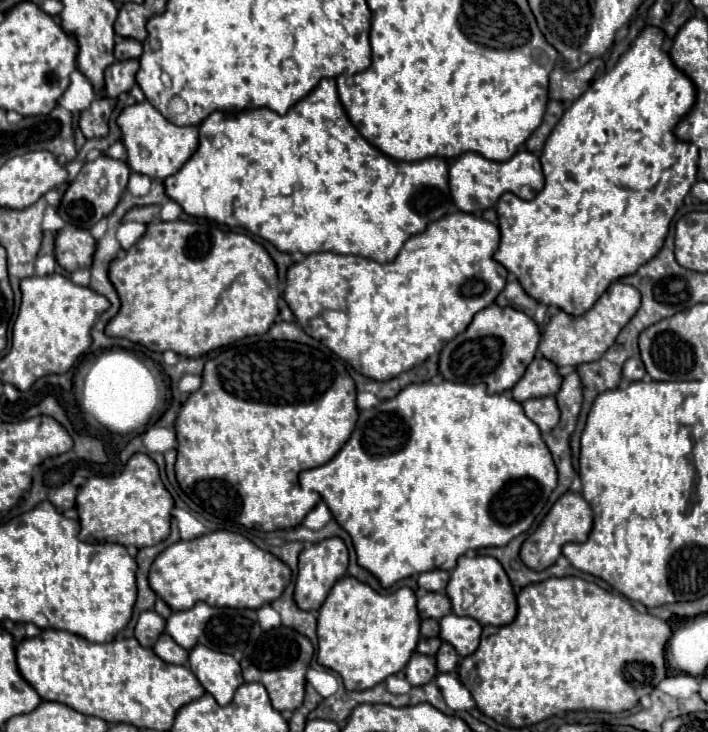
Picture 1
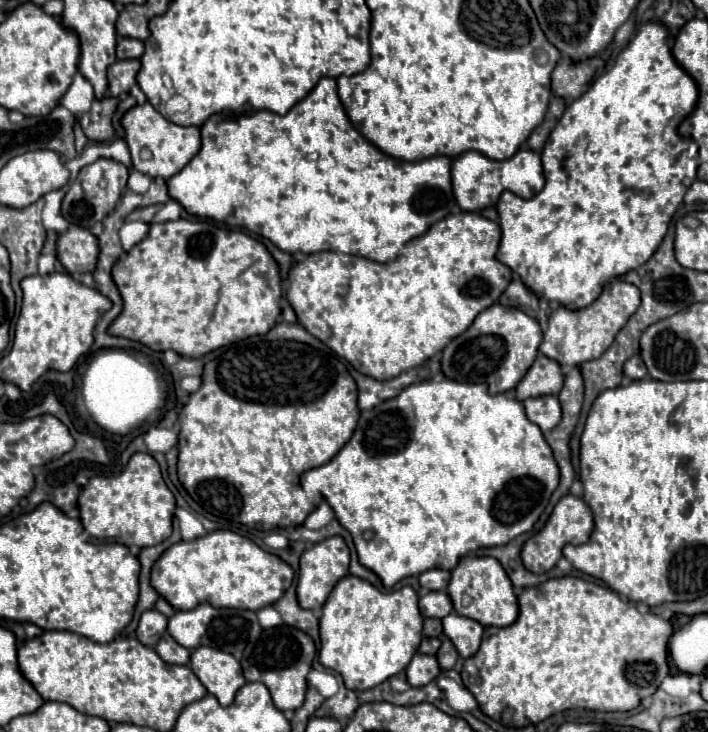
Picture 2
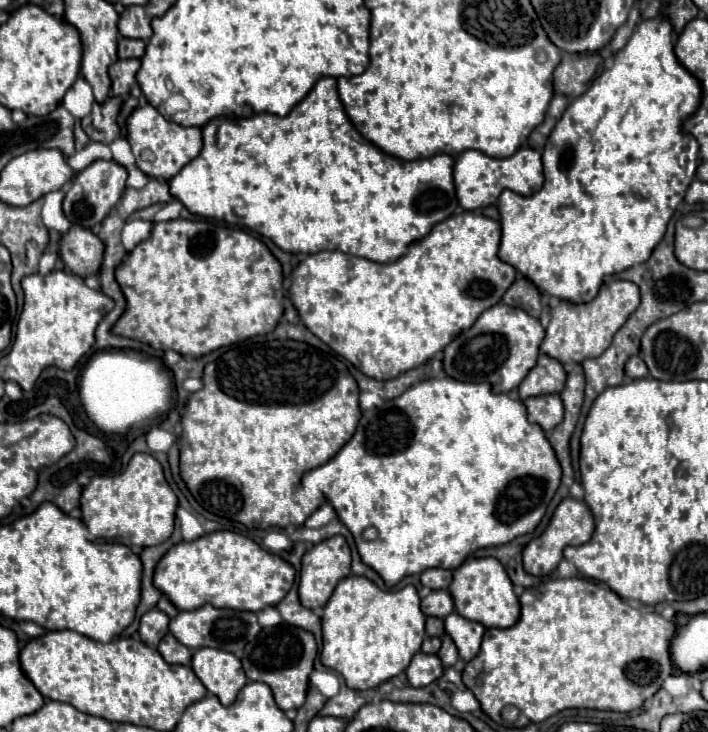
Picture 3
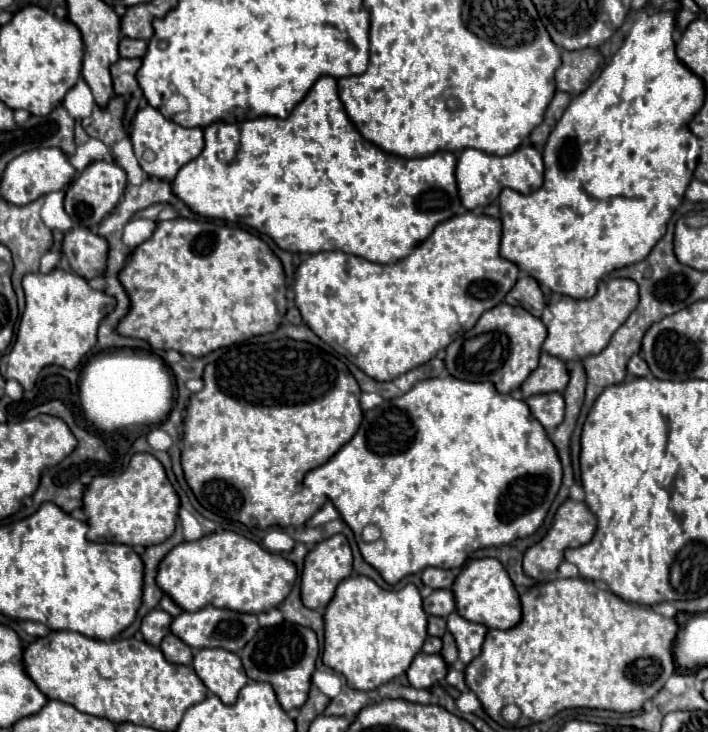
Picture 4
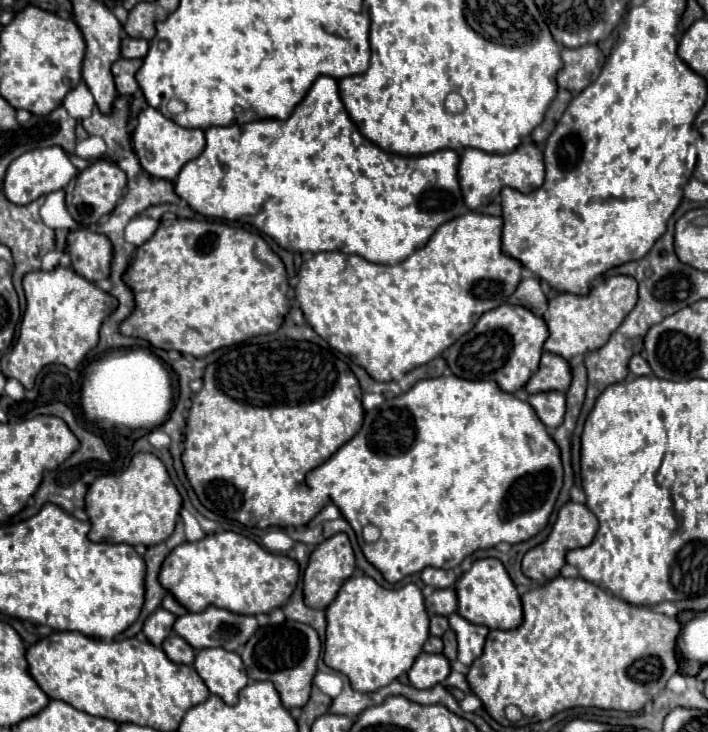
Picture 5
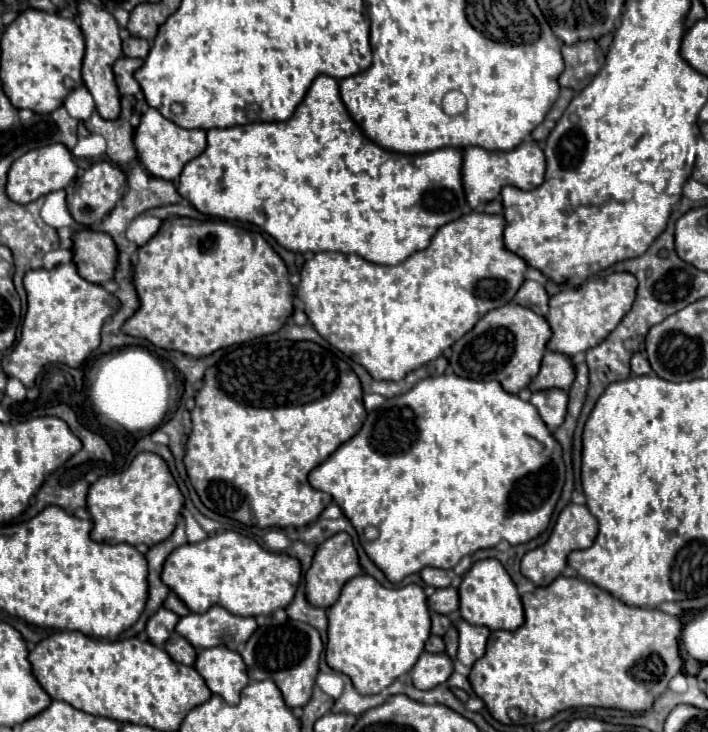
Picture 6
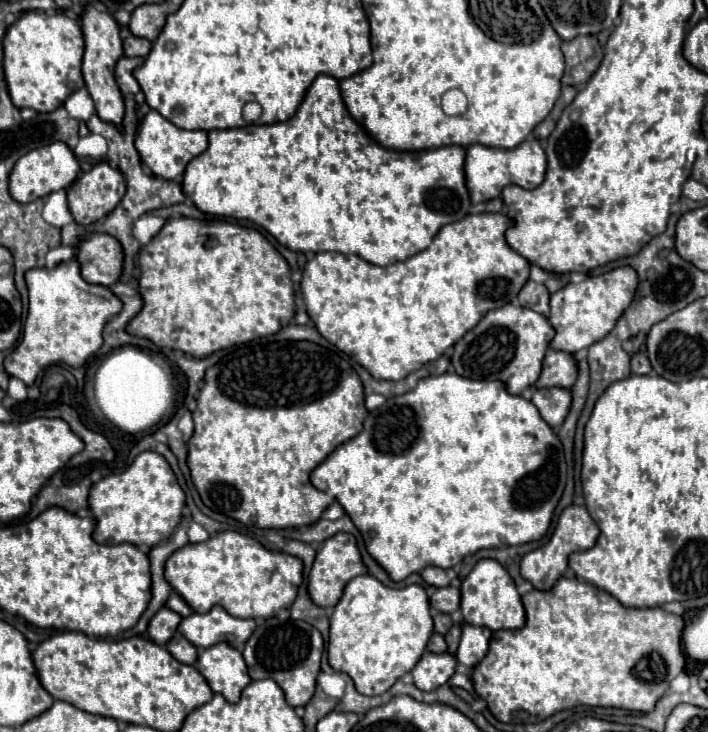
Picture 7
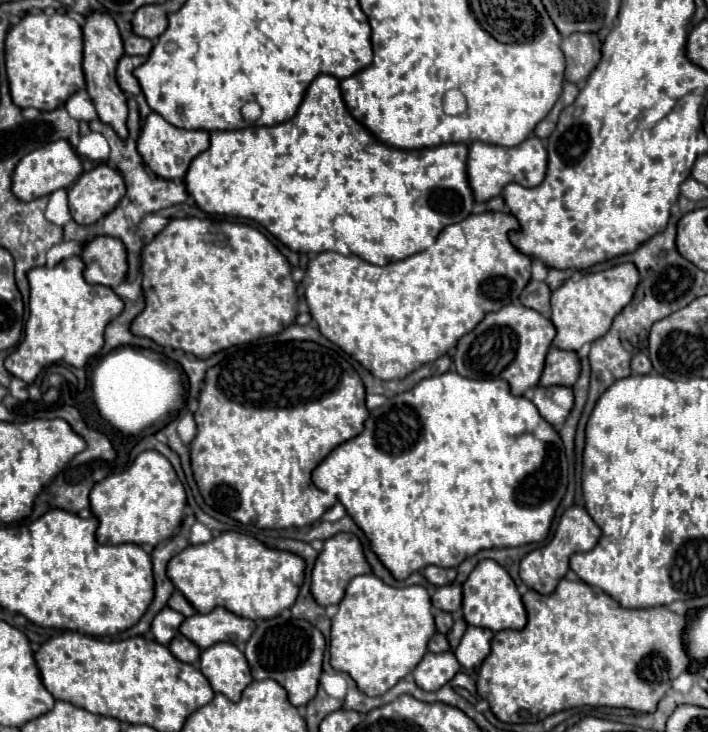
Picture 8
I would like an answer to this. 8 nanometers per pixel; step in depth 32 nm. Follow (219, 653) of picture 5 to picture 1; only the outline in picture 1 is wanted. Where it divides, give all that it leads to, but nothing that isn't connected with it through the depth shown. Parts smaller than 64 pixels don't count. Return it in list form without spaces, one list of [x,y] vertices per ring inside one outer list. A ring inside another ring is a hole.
[[[196,646],[190,652],[188,664],[206,692],[212,694],[220,706],[230,704],[236,688],[244,684],[240,664],[230,654]]]

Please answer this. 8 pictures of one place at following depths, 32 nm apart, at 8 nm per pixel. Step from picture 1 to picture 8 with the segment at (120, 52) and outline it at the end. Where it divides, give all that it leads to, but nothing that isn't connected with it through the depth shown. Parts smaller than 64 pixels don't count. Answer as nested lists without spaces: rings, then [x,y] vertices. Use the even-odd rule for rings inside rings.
[[[130,34],[126,40],[124,40],[124,50],[128,56],[148,56],[150,50],[152,50],[154,42],[148,40],[148,38],[142,38],[142,36],[136,36],[136,34]]]

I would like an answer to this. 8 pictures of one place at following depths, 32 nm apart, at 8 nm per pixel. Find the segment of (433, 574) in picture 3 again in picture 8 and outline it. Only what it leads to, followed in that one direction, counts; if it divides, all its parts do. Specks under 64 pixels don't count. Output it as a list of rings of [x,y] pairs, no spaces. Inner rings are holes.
[[[426,566],[424,570],[424,576],[436,584],[436,586],[446,586],[450,580],[448,580],[448,570],[446,568],[440,568],[440,566]]]

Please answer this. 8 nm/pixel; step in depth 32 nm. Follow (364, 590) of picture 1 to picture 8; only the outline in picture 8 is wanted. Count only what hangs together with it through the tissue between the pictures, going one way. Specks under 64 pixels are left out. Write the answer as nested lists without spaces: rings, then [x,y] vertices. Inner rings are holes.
[[[362,574],[348,584],[338,614],[332,618],[330,664],[350,674],[364,694],[382,696],[416,668],[434,632],[432,604],[424,586],[394,588],[374,574]]]

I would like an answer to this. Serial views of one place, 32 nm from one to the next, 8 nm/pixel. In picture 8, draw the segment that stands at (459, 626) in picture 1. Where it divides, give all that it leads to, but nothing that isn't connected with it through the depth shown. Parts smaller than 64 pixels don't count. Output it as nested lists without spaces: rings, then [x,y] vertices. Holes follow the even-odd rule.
[[[468,626],[468,630],[462,636],[460,646],[454,650],[454,654],[466,670],[474,670],[490,654],[490,642],[492,642],[492,632],[490,630]]]

